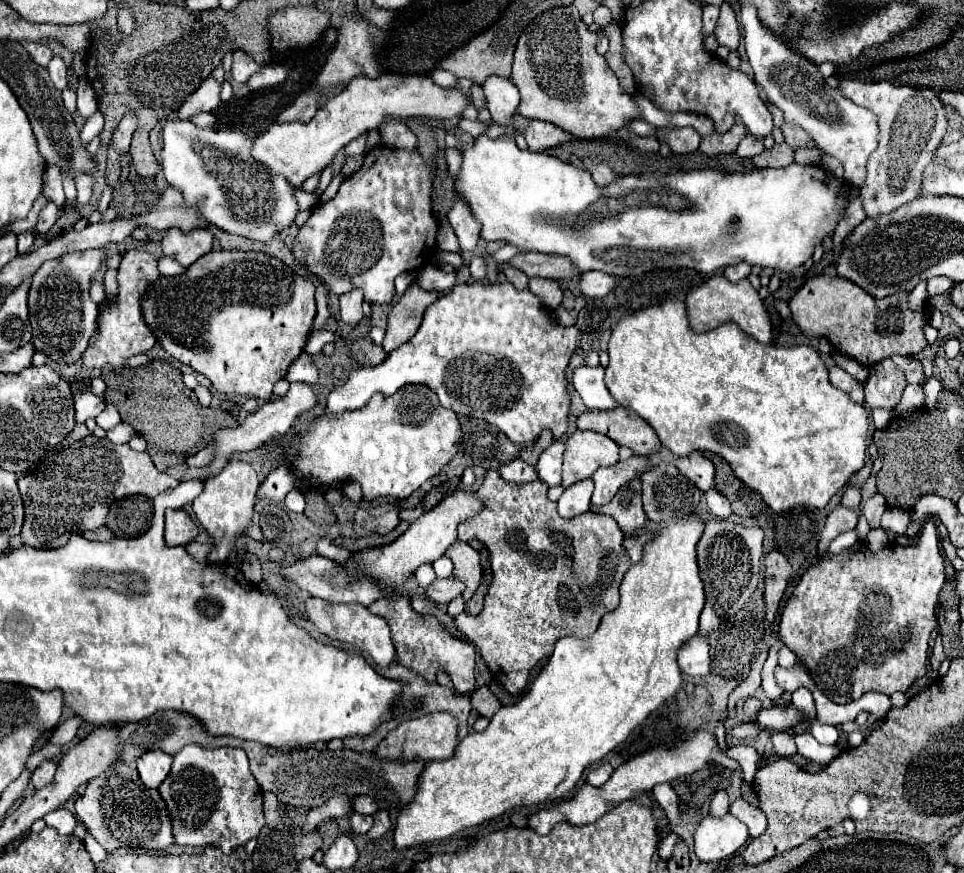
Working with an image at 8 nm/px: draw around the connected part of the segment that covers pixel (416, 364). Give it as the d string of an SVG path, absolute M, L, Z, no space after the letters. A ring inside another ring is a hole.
M510 283L456 285L450 293L446 293L426 309L420 329L408 343L394 349L380 365L360 367L352 371L344 385L336 387L328 395L328 411L356 411L368 405L374 393L392 395L404 385L420 383L430 387L440 397L442 407L452 409L454 413L486 419L518 445L532 443L542 429L550 429L558 439L566 433L568 425L570 397L566 391L564 369L568 367L570 357L576 351L576 343L578 329L560 327L548 315L542 301L528 289L516 291Z

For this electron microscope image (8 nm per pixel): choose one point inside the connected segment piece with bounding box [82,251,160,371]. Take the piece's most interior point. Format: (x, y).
(122, 332)

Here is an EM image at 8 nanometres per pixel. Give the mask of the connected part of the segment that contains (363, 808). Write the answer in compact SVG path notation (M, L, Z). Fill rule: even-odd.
M358 795L354 801L354 811L362 815L374 815L378 811L378 803L368 795Z

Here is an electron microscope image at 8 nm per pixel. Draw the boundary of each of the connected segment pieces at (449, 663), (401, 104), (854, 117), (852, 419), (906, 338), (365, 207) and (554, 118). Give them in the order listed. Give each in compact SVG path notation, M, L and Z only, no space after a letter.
M396 597L396 599L382 599L374 601L368 607L374 615L380 615L388 621L388 627L392 631L392 641L398 653L398 661L412 671L418 671L428 683L436 679L438 667L444 667L456 687L458 693L472 693L474 691L474 647L466 641L452 639L450 635L444 633L442 625L440 629L434 629L434 617L420 617L412 607L406 597Z
M388 73L378 79L354 79L340 93L328 99L310 123L274 123L266 133L256 137L250 153L272 177L282 175L294 189L298 189L308 177L322 173L342 147L370 129L376 129L386 117L454 119L462 117L468 105L470 99L464 91L440 87L426 75Z
M754 5L740 7L740 23L744 25L744 43L748 61L754 69L754 79L766 91L768 101L772 101L784 113L786 121L800 125L816 141L822 153L836 157L844 165L844 179L848 183L862 187L868 157L878 143L874 123L876 117L844 99L838 89L826 87L814 63L794 55L760 23Z
M666 301L662 305L648 307L644 311L638 311L634 315L624 315L616 329L612 331L610 343L608 343L608 355L610 365L606 369L606 387L612 393L612 397L618 401L618 405L632 409L638 417L642 417L660 437L662 445L668 447L674 455L686 457L692 451L712 451L716 455L722 455L738 479L742 479L748 487L760 491L762 499L770 509L776 513L794 509L794 507L808 507L808 509L824 509L832 495L842 489L848 479L858 473L866 463L866 433L870 429L870 421L866 415L866 409L862 403L854 403L844 391L836 389L828 379L828 369L824 361L820 359L820 353L810 345L792 345L792 347L776 347L776 345L762 345L754 341L754 337L748 337L738 325L724 323L712 331L706 333L692 333L686 319L684 301Z
M812 277L808 279L790 299L790 311L794 323L800 327L800 331L806 337L826 337L834 345L836 351L842 355L848 355L862 363L864 367L876 365L882 357L892 357L892 355L904 355L904 357L914 357L926 347L926 339L922 333L922 323L926 321L926 315L914 315L908 309L908 293L896 293L894 297L884 297L882 301L874 301L864 289L858 289L852 281L846 281L842 277Z
M378 145L366 153L364 167L352 177L344 179L336 197L326 205L312 211L312 217L300 227L294 245L294 257L308 267L310 277L322 277L330 293L342 295L354 287L364 291L364 299L370 303L390 303L394 295L394 279L404 271L418 271L432 261L436 253L438 223L432 215L432 167L422 159L418 151L400 151L386 145Z
M574 5L538 15L522 31L514 51L512 81L522 95L518 113L550 121L578 139L612 137L632 119L640 119L634 97L618 85L604 57L596 53L598 37L600 33L590 33Z

